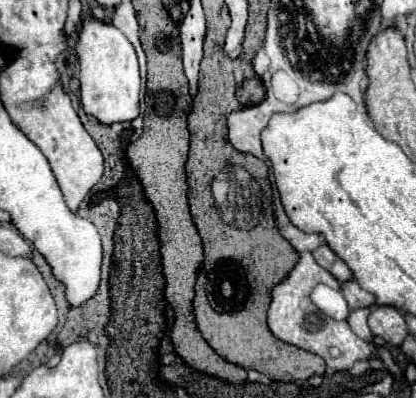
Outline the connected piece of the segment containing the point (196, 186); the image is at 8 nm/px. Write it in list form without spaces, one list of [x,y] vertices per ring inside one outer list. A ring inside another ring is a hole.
[[[202,91],[194,97],[192,111],[188,113],[188,205],[204,245],[204,271],[209,271],[218,261],[236,261],[246,271],[250,287],[243,309],[220,313],[212,309],[206,297],[206,283],[202,283],[200,277],[194,297],[198,331],[206,343],[228,363],[240,365],[244,369],[256,369],[274,381],[306,381],[312,375],[324,375],[322,357],[278,341],[266,325],[270,291],[292,271],[298,261],[298,253],[276,229],[272,215],[272,187],[268,181],[266,163],[254,155],[236,151],[226,141],[226,115],[236,109],[240,109],[238,101],[228,101],[228,97],[210,97],[210,93]],[[216,175],[220,175],[220,181],[214,181]]]

